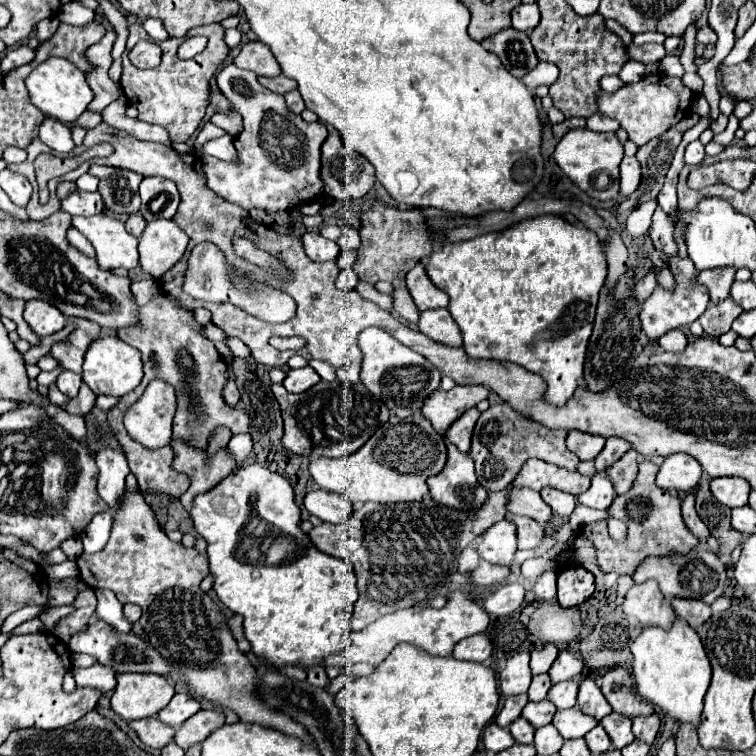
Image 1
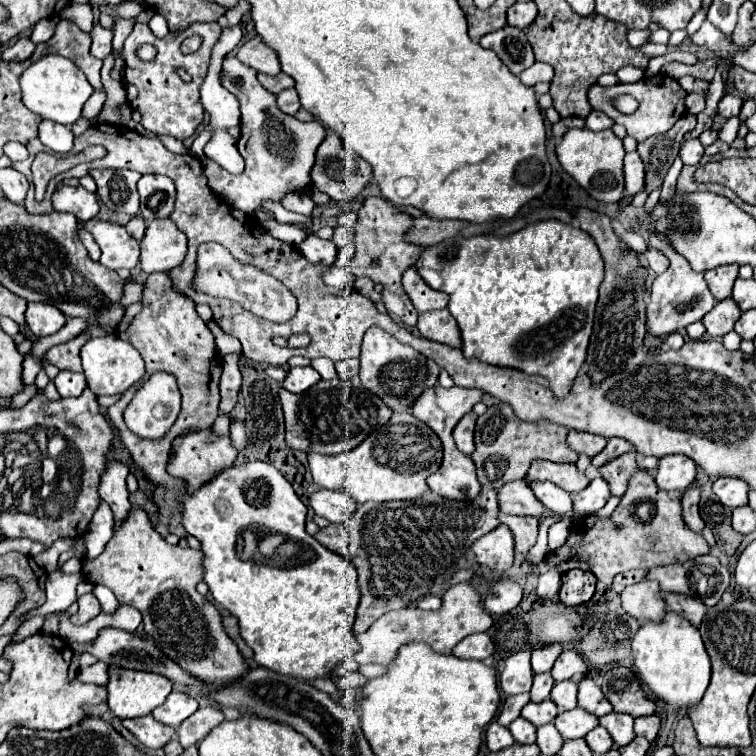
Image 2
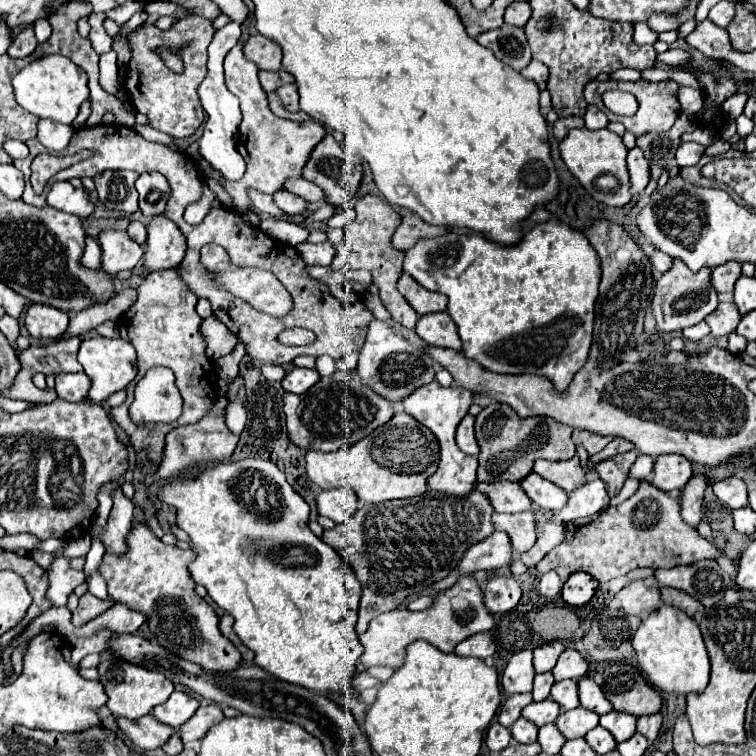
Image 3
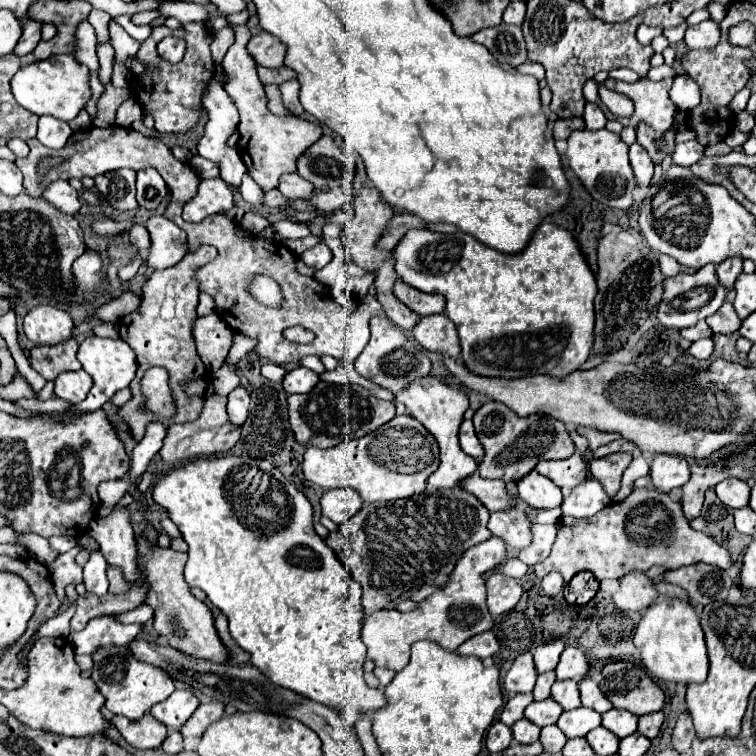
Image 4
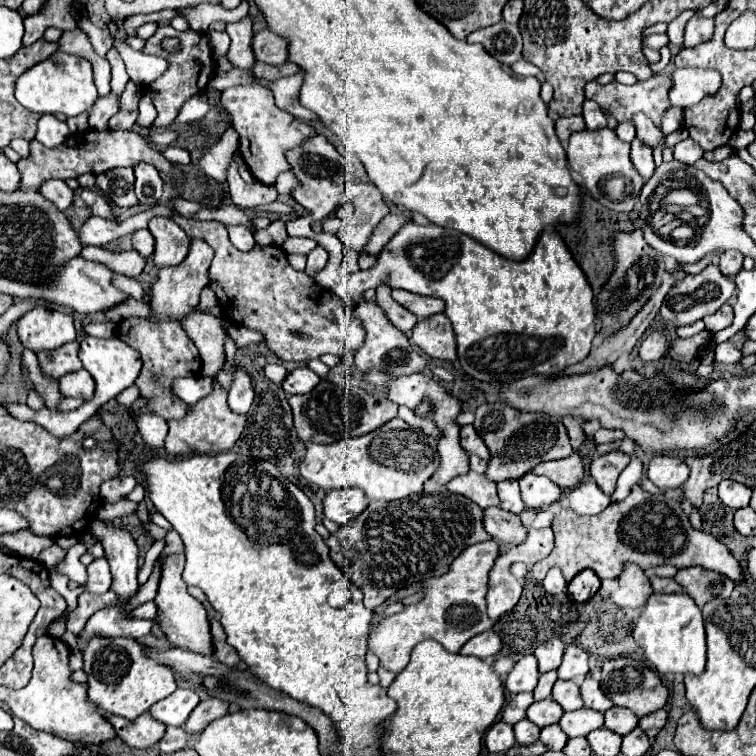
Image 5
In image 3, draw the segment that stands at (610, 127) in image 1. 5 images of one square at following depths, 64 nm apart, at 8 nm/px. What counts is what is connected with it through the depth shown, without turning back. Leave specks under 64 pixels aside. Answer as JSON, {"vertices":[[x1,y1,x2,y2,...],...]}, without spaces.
{"vertices":[[588,106,584,120,586,120,586,128,590,128,590,130,606,128,606,126,608,126,608,122,610,122,610,120,608,120,608,116,606,116,602,110,598,110,596,106]]}

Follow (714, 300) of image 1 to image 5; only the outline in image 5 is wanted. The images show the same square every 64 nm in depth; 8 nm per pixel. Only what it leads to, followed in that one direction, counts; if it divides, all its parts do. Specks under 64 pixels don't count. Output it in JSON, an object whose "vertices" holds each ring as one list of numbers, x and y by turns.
{"vertices":[[724,252,724,256,720,256,720,272,728,278,734,278,742,270,742,260,744,256,740,252]]}

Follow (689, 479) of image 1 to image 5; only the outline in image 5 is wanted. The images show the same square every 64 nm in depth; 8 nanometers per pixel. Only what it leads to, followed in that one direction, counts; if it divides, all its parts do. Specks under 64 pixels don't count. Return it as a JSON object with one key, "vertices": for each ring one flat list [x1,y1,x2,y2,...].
{"vertices":[[654,456,648,464,646,476,660,488,680,488,688,480,690,468,678,456]]}

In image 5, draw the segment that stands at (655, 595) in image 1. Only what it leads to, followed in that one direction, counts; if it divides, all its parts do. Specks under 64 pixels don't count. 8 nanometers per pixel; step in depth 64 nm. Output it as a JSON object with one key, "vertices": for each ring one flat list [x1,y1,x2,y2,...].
{"vertices":[[628,564,618,582,620,588,612,594,612,600,620,608,642,608,654,594,648,576,636,564]]}

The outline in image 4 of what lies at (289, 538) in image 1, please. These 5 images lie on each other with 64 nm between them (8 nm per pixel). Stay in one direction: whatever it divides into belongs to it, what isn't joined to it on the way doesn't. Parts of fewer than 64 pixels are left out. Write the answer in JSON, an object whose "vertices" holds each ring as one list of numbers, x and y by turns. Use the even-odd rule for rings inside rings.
{"vertices":[[222,456,200,458,174,468,158,478,152,498,170,512,170,520,178,526,188,542,188,562,184,578,190,586,202,588,212,604,228,616,232,638,250,652,250,660,258,666,274,684,336,708,349,726,354,726,357,714,372,712,386,704,382,690,368,688,362,678,362,664,366,658,366,646,360,640,362,630,362,588,344,570,332,548,312,528,312,506,302,492,290,484,284,474,268,460,250,456],[256,488,282,488,292,504,288,524,276,528,268,520,260,518,254,504,272,496,256,496]]}

